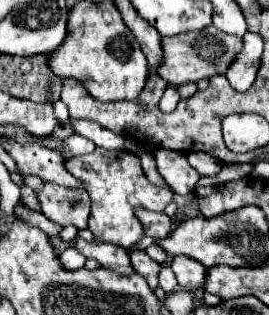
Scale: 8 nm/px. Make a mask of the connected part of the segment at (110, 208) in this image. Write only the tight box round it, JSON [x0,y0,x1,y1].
[66,148,174,248]

